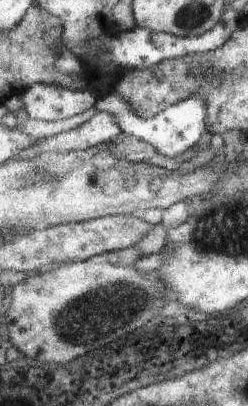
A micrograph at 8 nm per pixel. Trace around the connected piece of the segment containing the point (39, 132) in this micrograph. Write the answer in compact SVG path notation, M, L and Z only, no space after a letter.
M94 106L91 109L86 109L83 113L60 121L41 121L29 118L19 124L19 128L39 139L45 139L46 137L55 137L60 133L78 128L92 120L92 117L96 116L99 112L100 110Z

